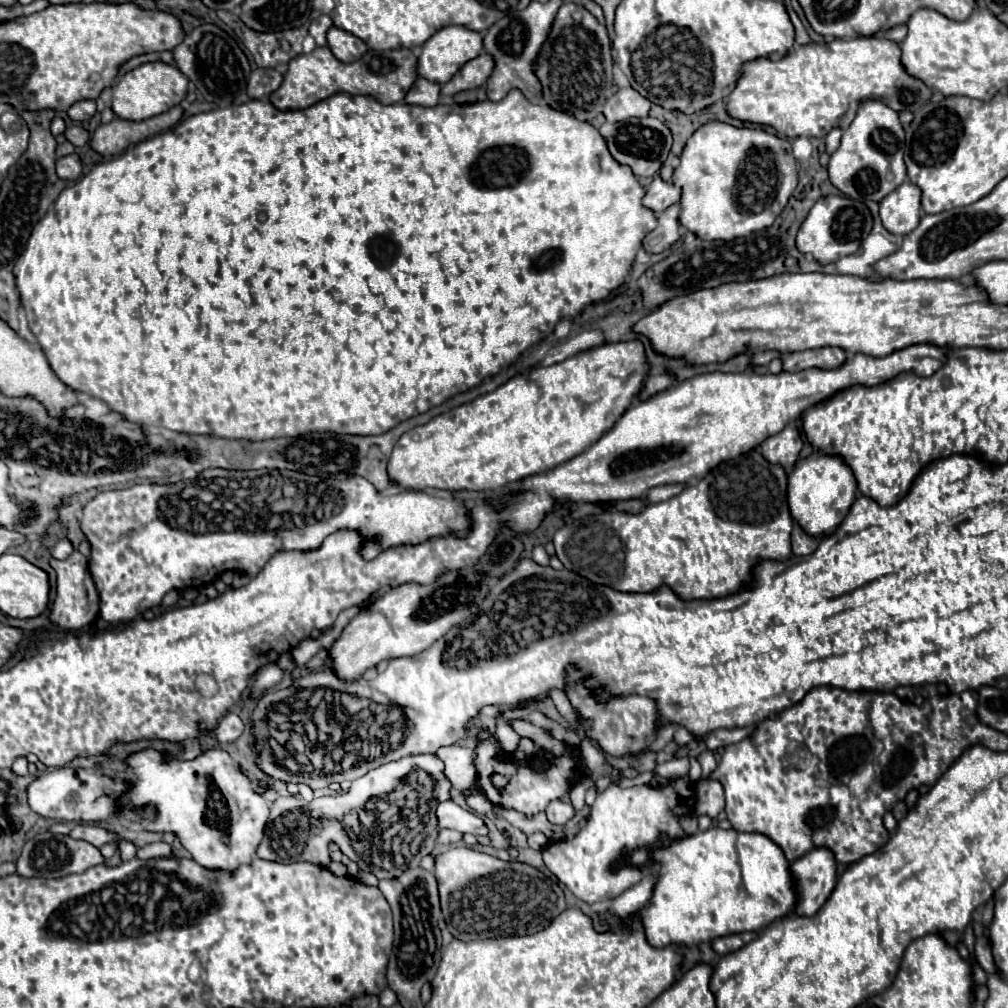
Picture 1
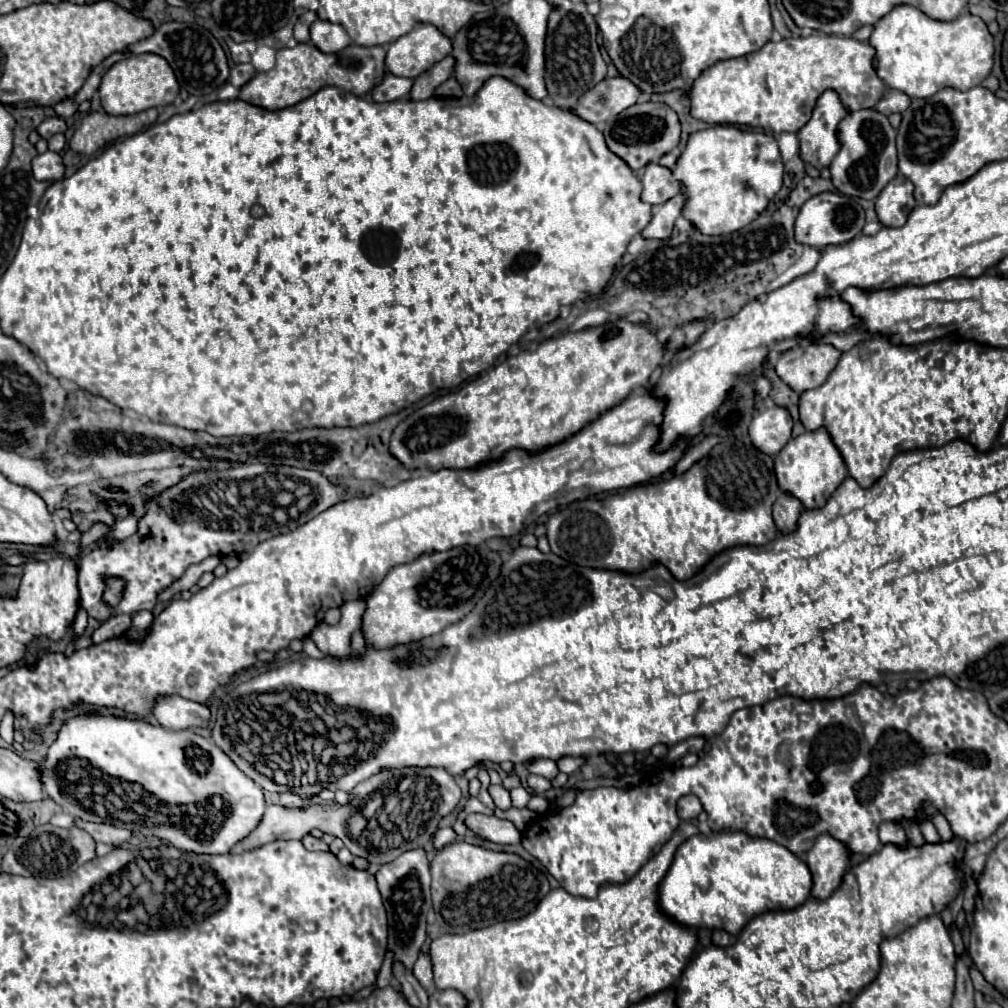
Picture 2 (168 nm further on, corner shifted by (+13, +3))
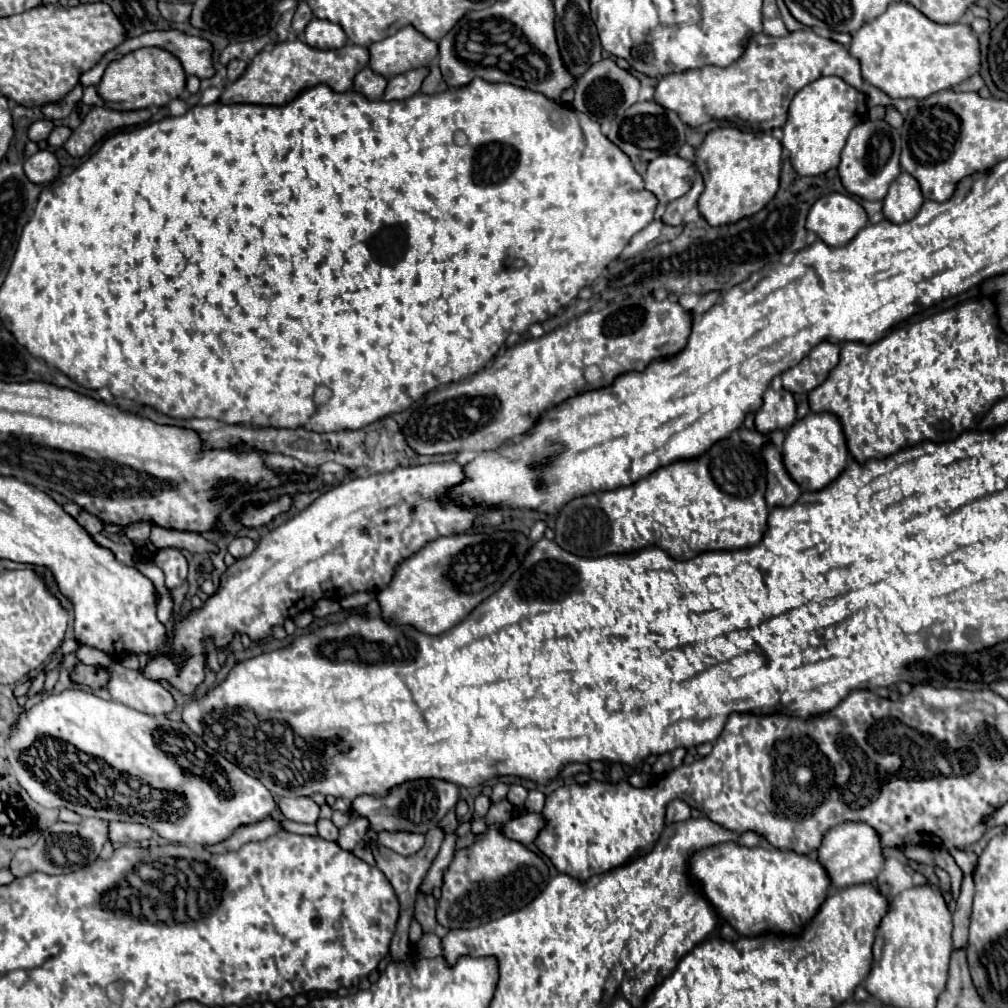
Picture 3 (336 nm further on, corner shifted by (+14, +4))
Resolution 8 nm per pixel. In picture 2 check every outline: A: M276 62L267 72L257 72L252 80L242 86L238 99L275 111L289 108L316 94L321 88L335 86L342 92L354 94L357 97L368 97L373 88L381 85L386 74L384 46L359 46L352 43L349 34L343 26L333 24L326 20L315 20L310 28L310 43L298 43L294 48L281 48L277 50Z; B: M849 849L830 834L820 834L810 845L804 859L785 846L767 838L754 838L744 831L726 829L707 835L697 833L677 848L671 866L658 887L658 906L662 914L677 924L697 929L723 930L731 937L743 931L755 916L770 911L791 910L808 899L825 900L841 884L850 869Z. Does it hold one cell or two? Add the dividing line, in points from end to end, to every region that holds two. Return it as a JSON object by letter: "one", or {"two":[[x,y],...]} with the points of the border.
{"A":{"two":[[310,43],[327,53],[338,51],[351,43]]},"B":{"two":[[804,859],[803,861],[811,876],[809,893],[811,897]]}}

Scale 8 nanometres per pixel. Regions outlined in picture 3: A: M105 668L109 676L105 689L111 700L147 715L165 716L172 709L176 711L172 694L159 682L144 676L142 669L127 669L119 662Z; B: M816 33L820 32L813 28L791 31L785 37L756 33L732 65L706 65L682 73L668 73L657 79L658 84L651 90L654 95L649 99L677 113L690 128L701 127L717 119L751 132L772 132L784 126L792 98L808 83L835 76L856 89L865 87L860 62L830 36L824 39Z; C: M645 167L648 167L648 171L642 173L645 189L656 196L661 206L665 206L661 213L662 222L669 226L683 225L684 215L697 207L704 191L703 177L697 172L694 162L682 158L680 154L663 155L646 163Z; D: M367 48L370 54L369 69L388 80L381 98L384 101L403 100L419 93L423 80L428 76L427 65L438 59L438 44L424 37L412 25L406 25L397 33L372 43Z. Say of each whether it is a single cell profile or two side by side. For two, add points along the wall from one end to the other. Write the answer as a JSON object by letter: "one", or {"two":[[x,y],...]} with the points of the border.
{"A":"one","B":"one","C":{"two":[[697,172],[691,187],[682,196],[671,200],[665,206]]},"D":{"two":[[426,67],[409,68],[405,72],[395,74],[386,79]]}}

